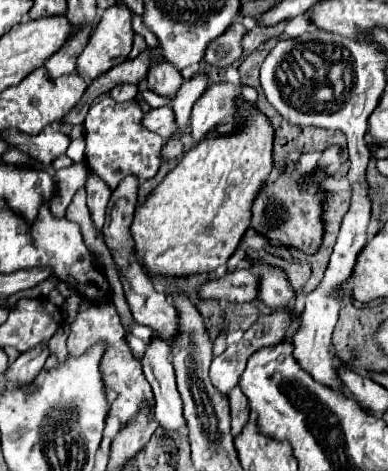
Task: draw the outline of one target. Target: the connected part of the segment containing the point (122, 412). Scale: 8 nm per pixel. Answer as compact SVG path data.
M99 301L93 303L87 311L79 311L75 321L71 323L71 333L67 337L67 349L69 349L69 357L79 357L83 355L91 345L95 343L105 343L105 353L101 357L101 375L103 375L103 383L107 389L117 391L117 399L111 403L109 407L109 415L119 417L121 427L125 423L129 423L143 405L153 405L155 397L151 395L151 385L147 383L143 369L141 369L141 359L133 357L127 341L125 341L125 331L121 327L119 315L115 311L113 301Z

